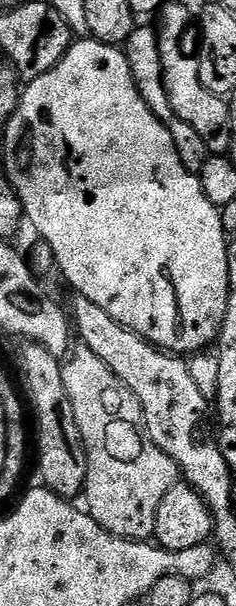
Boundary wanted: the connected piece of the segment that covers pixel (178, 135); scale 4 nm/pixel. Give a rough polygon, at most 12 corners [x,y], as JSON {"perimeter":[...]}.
{"perimeter":[[135,26],[124,45],[144,105],[172,133],[184,169],[200,173],[211,154],[180,121],[164,87],[153,26]]}

